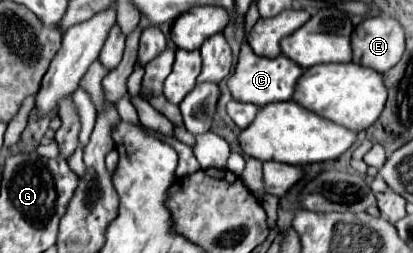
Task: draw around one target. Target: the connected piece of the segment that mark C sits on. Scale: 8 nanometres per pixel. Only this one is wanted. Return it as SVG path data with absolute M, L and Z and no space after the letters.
M243 43L237 67L235 67L233 75L229 77L227 85L229 85L229 91L235 101L247 101L247 103L263 107L267 103L275 103L275 101L289 101L293 95L293 89L295 89L295 81L301 77L301 73L303 73L303 69L297 67L297 63L293 63L283 54L275 59L267 59L267 57L255 55L249 49L249 45Z

